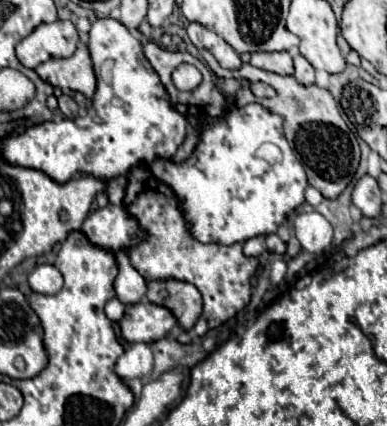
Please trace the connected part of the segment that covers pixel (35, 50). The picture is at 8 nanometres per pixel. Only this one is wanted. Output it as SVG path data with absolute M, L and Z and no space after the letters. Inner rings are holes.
M57 19L55 23L41 23L25 39L17 43L17 59L35 69L51 57L71 57L77 49L77 29L71 21Z

